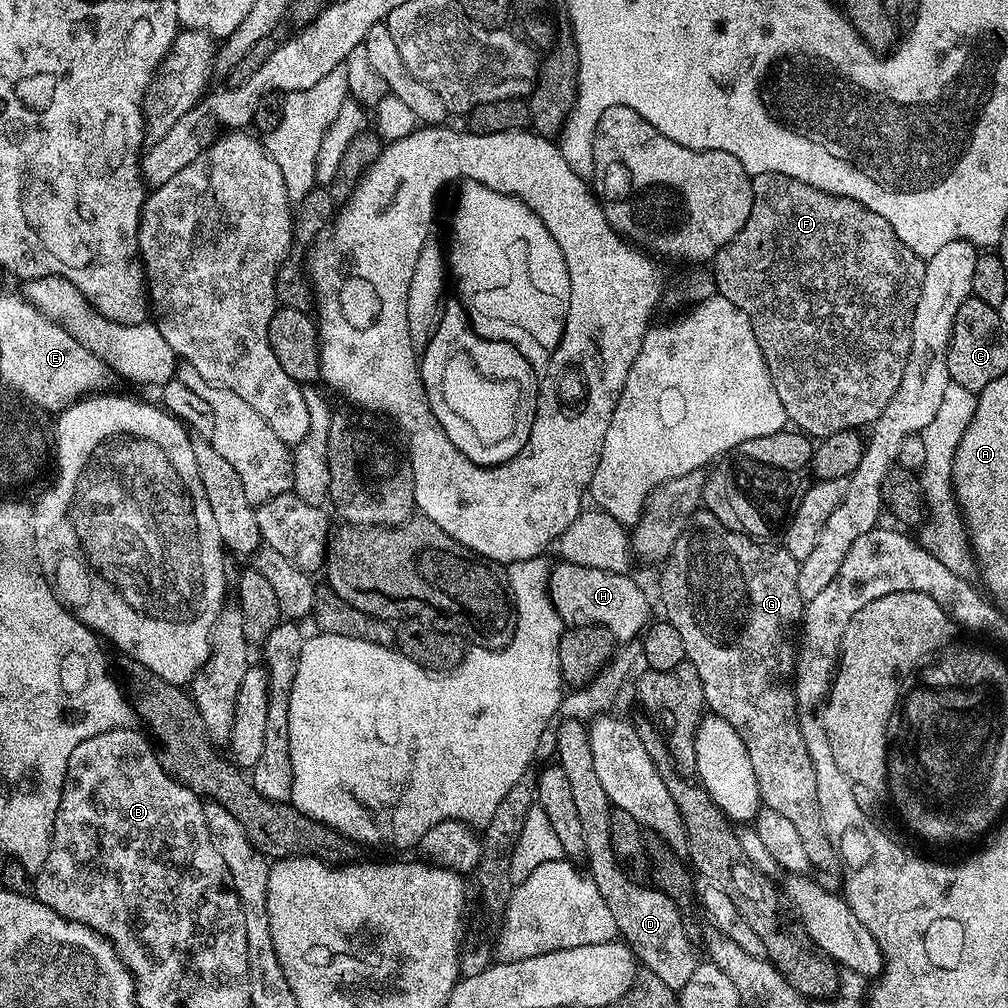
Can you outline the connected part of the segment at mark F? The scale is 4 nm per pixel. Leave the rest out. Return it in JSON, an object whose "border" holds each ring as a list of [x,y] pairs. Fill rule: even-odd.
{"border":[[[767,172],[752,177],[750,218],[746,218],[746,226],[742,226],[742,230],[738,230],[732,241],[711,261],[710,272],[714,277],[715,291],[734,302],[734,306],[738,306],[738,310],[742,310],[750,318],[750,326],[754,326],[754,338],[758,338],[758,346],[764,355],[770,378],[774,382],[774,390],[778,390],[778,398],[782,398],[782,406],[789,421],[805,436],[823,438],[830,434],[838,434],[838,430],[860,430],[863,429],[863,424],[875,424],[886,402],[894,398],[894,390],[898,390],[898,382],[902,382],[902,370],[906,370],[906,358],[910,354],[910,334],[914,310],[922,294],[924,266],[925,261],[918,254],[914,254],[910,246],[900,241],[898,234],[894,234],[890,222],[886,222],[882,214],[874,214],[874,210],[845,196],[832,196],[829,192],[818,190],[806,182]]]}

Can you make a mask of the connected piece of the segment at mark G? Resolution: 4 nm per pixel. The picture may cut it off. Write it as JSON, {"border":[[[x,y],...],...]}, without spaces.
{"border":[[[701,511],[698,516],[700,525],[697,528],[695,526],[689,527],[680,535],[674,550],[669,554],[666,563],[663,565],[663,568],[665,567],[664,577],[660,580],[660,596],[664,599],[665,613],[663,612],[663,615],[668,623],[674,626],[674,630],[678,630],[678,635],[682,638],[686,660],[693,664],[698,672],[698,677],[701,678],[704,684],[704,699],[707,707],[715,715],[722,717],[726,722],[730,722],[730,726],[734,726],[738,738],[742,738],[742,742],[746,742],[746,750],[750,754],[750,763],[754,766],[754,778],[758,778],[758,790],[760,791],[763,807],[782,814],[782,818],[786,818],[791,825],[796,827],[798,834],[802,837],[802,847],[806,850],[808,863],[813,869],[817,868],[820,872],[839,873],[842,868],[842,861],[836,855],[836,848],[826,834],[824,819],[818,810],[818,782],[814,782],[814,762],[810,758],[810,750],[806,750],[802,730],[798,726],[796,699],[792,689],[792,677],[796,671],[798,629],[804,619],[804,605],[806,603],[798,590],[800,561],[794,559],[783,547],[777,546],[777,548],[768,549],[768,546],[757,542],[743,531],[737,530],[735,527],[732,527],[733,529],[727,528],[722,521],[716,520],[714,513],[703,512]]]}

